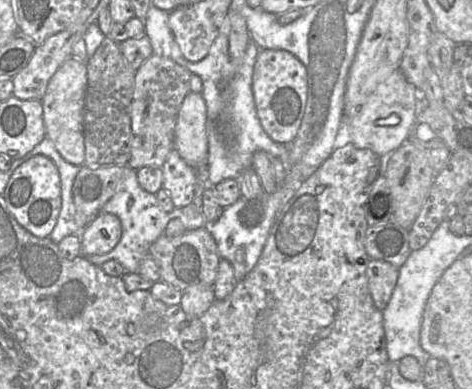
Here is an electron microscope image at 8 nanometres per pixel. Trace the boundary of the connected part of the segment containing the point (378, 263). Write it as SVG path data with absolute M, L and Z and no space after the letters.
M370 259L366 275L368 288L374 305L383 310L393 293L399 276L399 268L392 264L377 259Z

